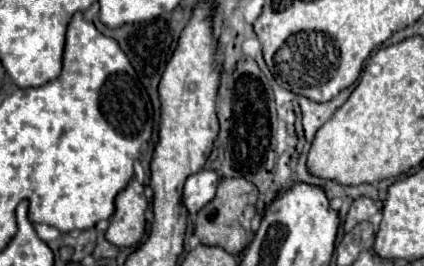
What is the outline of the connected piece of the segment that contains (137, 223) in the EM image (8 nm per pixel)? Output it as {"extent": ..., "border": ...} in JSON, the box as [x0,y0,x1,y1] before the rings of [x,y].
{"extent":[106,178,148,248],"border":[[[132,178],[128,186],[116,196],[114,206],[116,212],[110,218],[106,238],[118,248],[136,246],[144,234],[146,224],[144,214],[148,208],[148,200],[144,196],[144,186],[136,178]]]}

